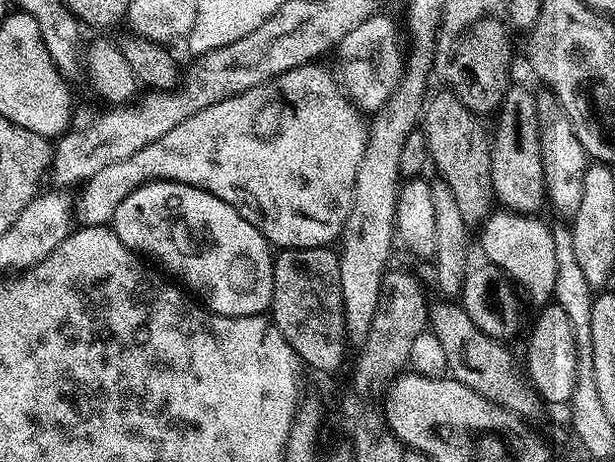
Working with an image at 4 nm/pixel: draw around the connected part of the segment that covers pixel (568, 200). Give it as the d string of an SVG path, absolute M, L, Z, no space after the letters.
M540 88L535 91L536 111L538 112L538 132L542 152L542 172L544 173L544 192L547 201L561 214L561 219L571 220L582 205L582 176L586 176L590 159L582 140L574 136L574 128L551 90Z

